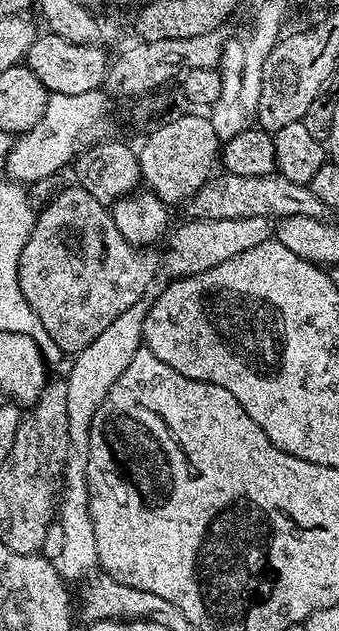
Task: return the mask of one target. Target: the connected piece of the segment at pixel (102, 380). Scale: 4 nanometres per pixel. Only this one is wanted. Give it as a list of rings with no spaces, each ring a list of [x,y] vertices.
[[[139,303],[128,307],[124,315],[118,316],[107,330],[94,339],[84,351],[73,354],[70,374],[64,377],[68,391],[68,459],[60,467],[60,504],[56,509],[56,522],[64,531],[64,547],[56,560],[58,571],[63,581],[73,583],[89,578],[99,568],[96,551],[96,531],[92,531],[90,514],[90,492],[88,491],[88,447],[90,446],[90,428],[100,403],[112,391],[112,383],[124,375],[128,363],[136,356],[136,351],[143,348],[142,332],[147,306]]]

